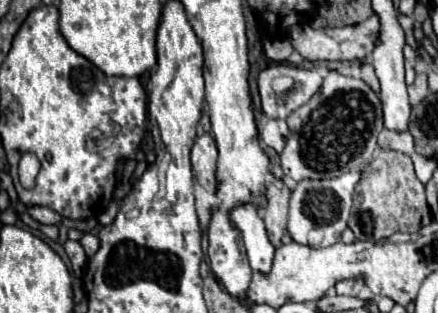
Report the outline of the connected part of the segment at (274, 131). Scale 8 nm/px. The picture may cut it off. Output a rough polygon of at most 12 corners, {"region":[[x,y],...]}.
{"region":[[267,120],[261,140],[277,154],[285,148],[289,128],[283,120]]}

